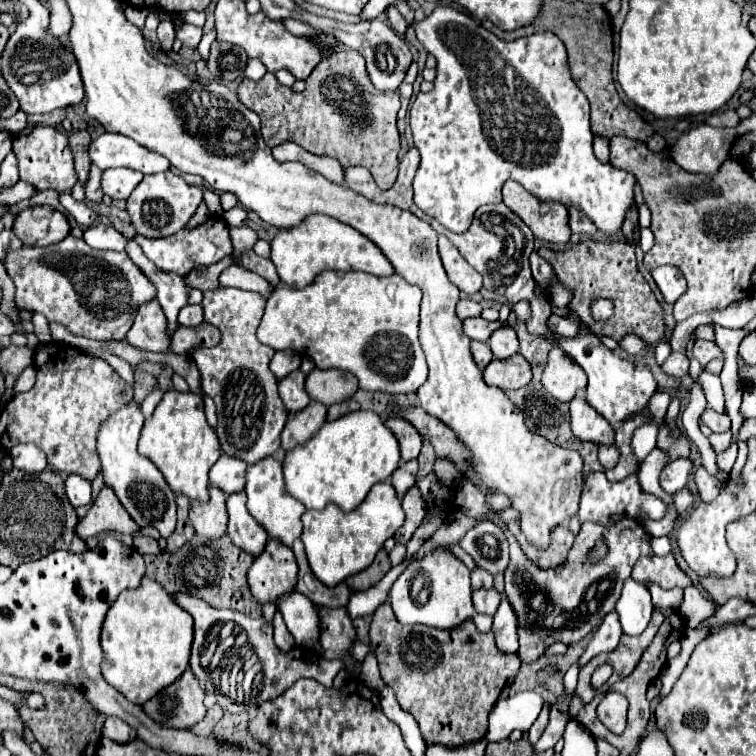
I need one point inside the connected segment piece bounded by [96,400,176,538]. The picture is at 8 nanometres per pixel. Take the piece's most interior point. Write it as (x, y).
(139, 485)

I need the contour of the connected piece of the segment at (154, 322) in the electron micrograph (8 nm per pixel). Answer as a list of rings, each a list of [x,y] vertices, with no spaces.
[[[148,300],[138,308],[136,320],[134,320],[126,340],[128,340],[128,344],[132,344],[140,350],[166,352],[170,348],[170,342],[166,336],[166,318],[156,300]]]

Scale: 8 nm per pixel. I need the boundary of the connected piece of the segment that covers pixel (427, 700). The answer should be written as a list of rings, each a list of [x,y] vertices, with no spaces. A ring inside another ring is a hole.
[[[382,604],[370,624],[370,646],[380,662],[380,676],[382,680],[396,692],[396,698],[402,706],[402,710],[410,712],[414,720],[420,726],[420,732],[426,740],[426,744],[442,744],[446,748],[456,748],[464,744],[472,744],[476,740],[482,740],[486,736],[488,726],[488,714],[492,706],[496,704],[504,684],[512,680],[520,670],[520,660],[516,654],[502,654],[496,648],[494,634],[482,634],[476,630],[476,626],[466,620],[462,626],[454,630],[438,630],[438,628],[426,628],[426,626],[404,626],[396,620],[392,614],[390,604]],[[420,658],[426,658],[432,666],[428,674],[410,674],[410,666],[418,664]]]

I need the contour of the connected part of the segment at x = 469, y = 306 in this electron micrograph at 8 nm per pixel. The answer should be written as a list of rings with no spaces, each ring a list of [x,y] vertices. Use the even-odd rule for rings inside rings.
[[[462,298],[462,300],[458,302],[458,306],[456,306],[456,316],[458,316],[460,320],[476,318],[476,316],[480,316],[480,312],[482,312],[482,306],[480,306],[478,302],[468,300],[468,298]]]

